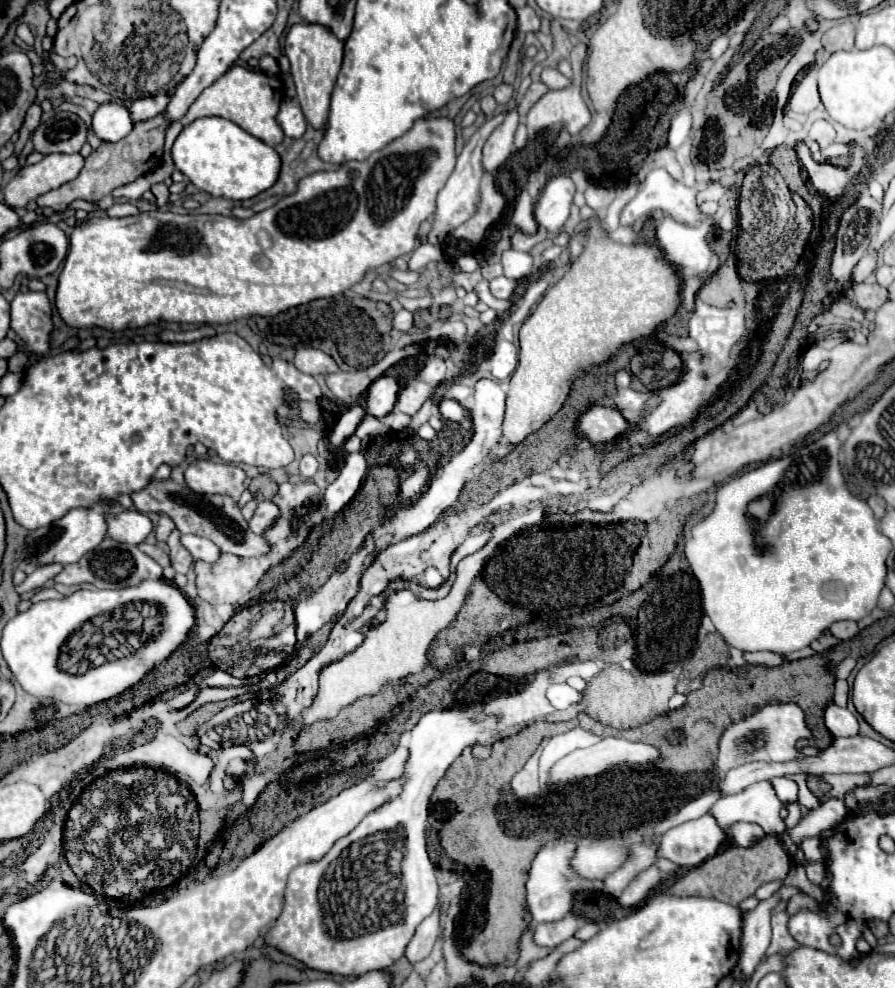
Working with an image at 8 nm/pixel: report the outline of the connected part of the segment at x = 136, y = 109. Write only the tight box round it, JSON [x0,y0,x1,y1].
[128,94,170,122]

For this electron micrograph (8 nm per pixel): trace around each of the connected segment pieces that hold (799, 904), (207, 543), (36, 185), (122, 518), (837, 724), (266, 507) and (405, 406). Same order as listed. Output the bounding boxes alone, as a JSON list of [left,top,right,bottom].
[[786,894,820,914],[180,536,222,562],[4,154,84,208],[106,510,152,544],[824,704,858,738],[250,502,280,534],[394,380,434,416]]

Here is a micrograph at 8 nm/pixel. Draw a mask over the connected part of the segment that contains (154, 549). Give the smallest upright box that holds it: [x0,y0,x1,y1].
[140,542,170,566]

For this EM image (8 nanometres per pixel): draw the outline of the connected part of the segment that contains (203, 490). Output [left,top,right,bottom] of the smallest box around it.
[184,460,246,502]

